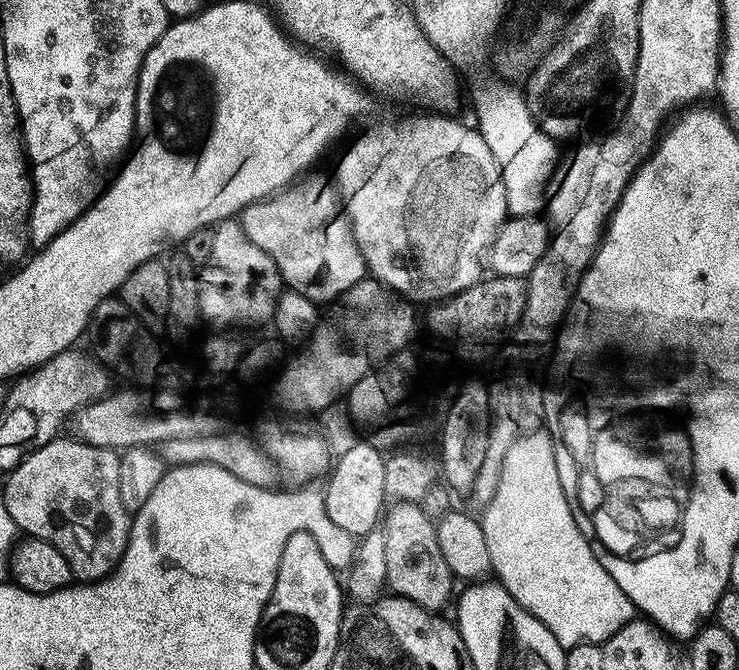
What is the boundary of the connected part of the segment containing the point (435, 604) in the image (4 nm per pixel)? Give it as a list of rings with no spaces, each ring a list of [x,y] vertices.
[[[399,500],[391,503],[385,511],[382,531],[386,555],[387,587],[395,595],[406,597],[407,600],[422,605],[428,611],[438,612],[449,600],[456,580],[449,566],[446,565],[446,560],[442,558],[442,550],[438,547],[435,521],[432,518],[429,519],[420,507],[422,506],[417,501]]]

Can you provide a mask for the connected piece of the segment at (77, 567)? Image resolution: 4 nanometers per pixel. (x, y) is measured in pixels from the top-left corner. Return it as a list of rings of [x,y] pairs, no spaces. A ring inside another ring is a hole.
[[[57,438],[46,446],[27,453],[15,468],[7,473],[2,498],[17,529],[25,537],[50,542],[66,562],[70,562],[73,577],[80,582],[104,580],[120,565],[128,545],[130,513],[122,506],[118,490],[119,455],[113,449],[88,445],[79,438]]]

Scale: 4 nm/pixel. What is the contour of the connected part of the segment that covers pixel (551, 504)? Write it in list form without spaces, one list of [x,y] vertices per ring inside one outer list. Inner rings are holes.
[[[546,430],[525,432],[519,436],[502,458],[498,488],[494,490],[491,502],[483,505],[484,516],[480,525],[482,534],[486,534],[495,579],[567,650],[578,644],[600,644],[609,640],[634,619],[634,605],[618,582],[614,582],[606,566],[602,566],[597,549],[584,537],[582,530],[578,530],[569,493],[568,496],[564,493],[564,484],[560,481],[556,452],[554,438]]]

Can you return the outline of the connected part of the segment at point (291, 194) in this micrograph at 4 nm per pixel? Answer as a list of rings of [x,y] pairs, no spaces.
[[[308,174],[291,183],[275,196],[267,196],[265,200],[254,202],[245,208],[238,217],[238,222],[250,234],[250,242],[254,246],[262,246],[270,258],[274,258],[274,266],[278,266],[281,281],[291,291],[310,298],[317,306],[328,306],[337,301],[344,292],[366,276],[362,250],[358,250],[358,242],[352,233],[352,225],[342,211],[342,201],[335,183],[324,176]]]

